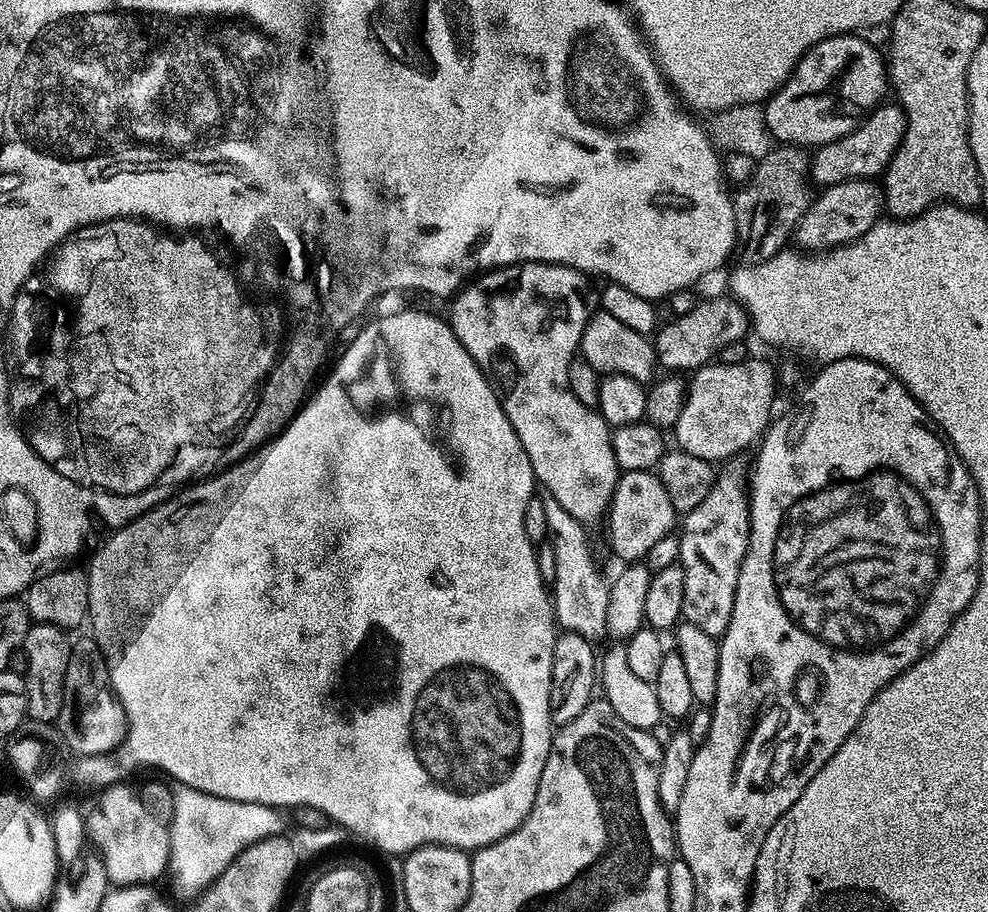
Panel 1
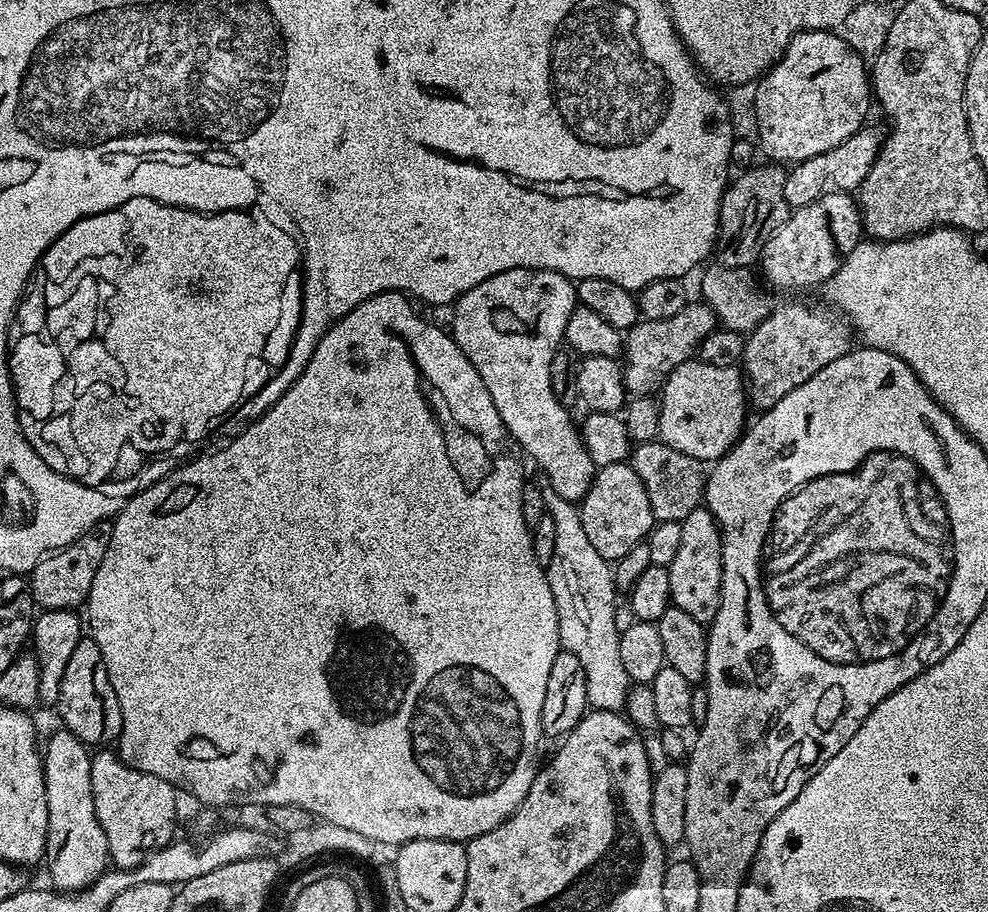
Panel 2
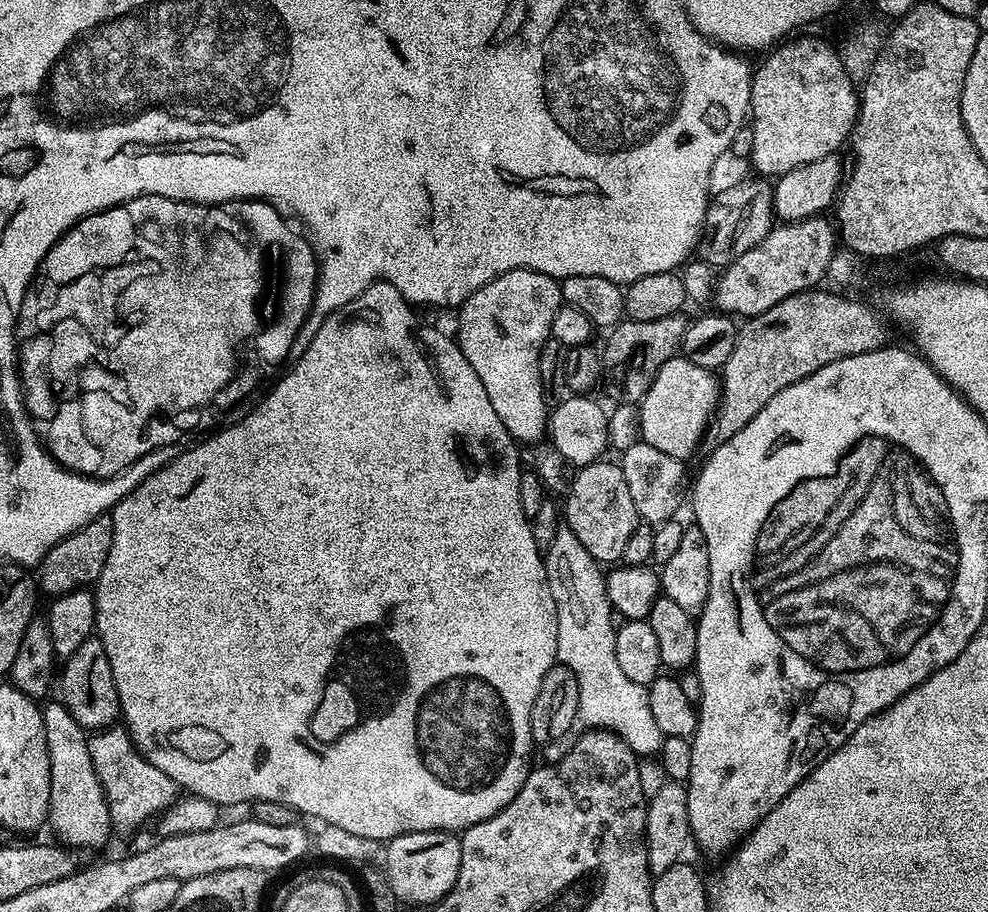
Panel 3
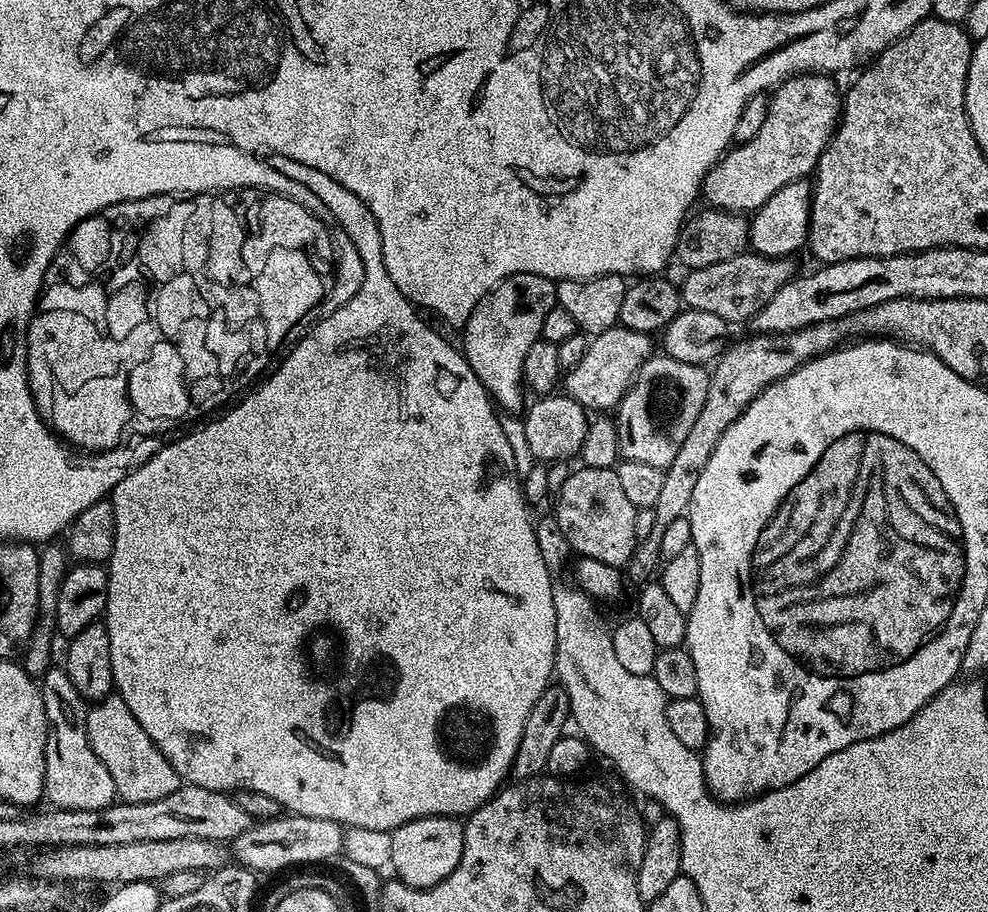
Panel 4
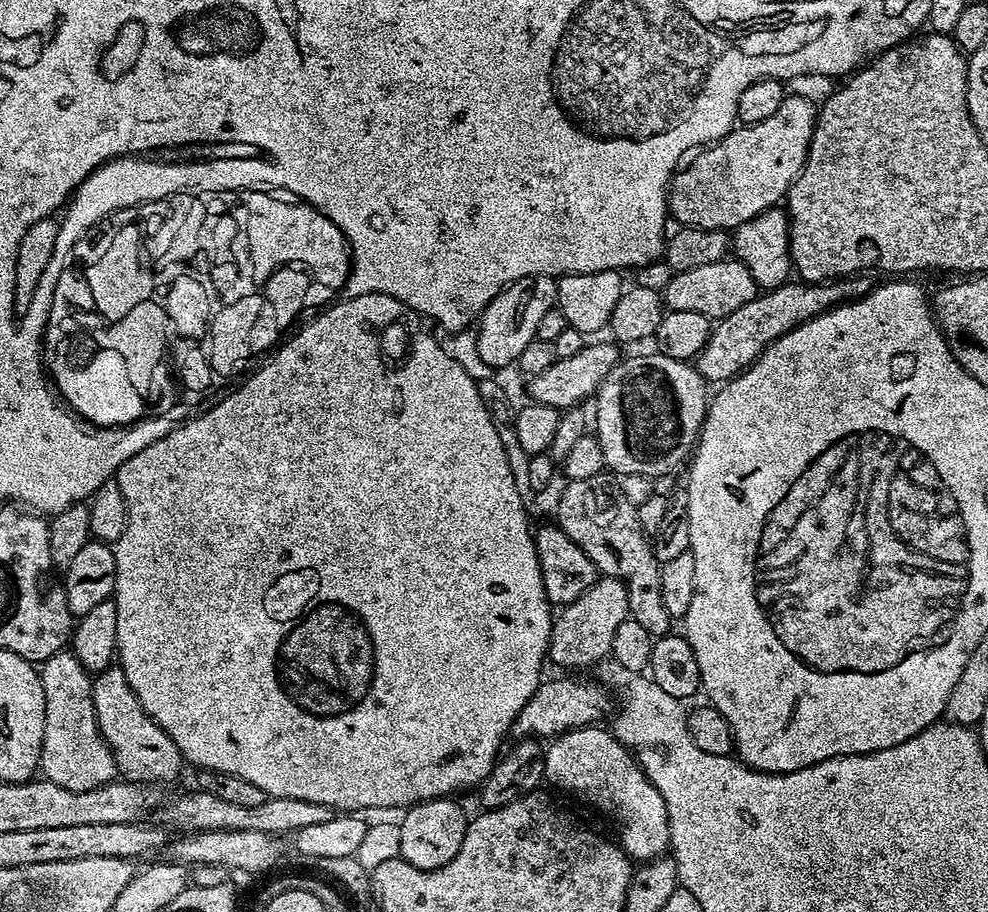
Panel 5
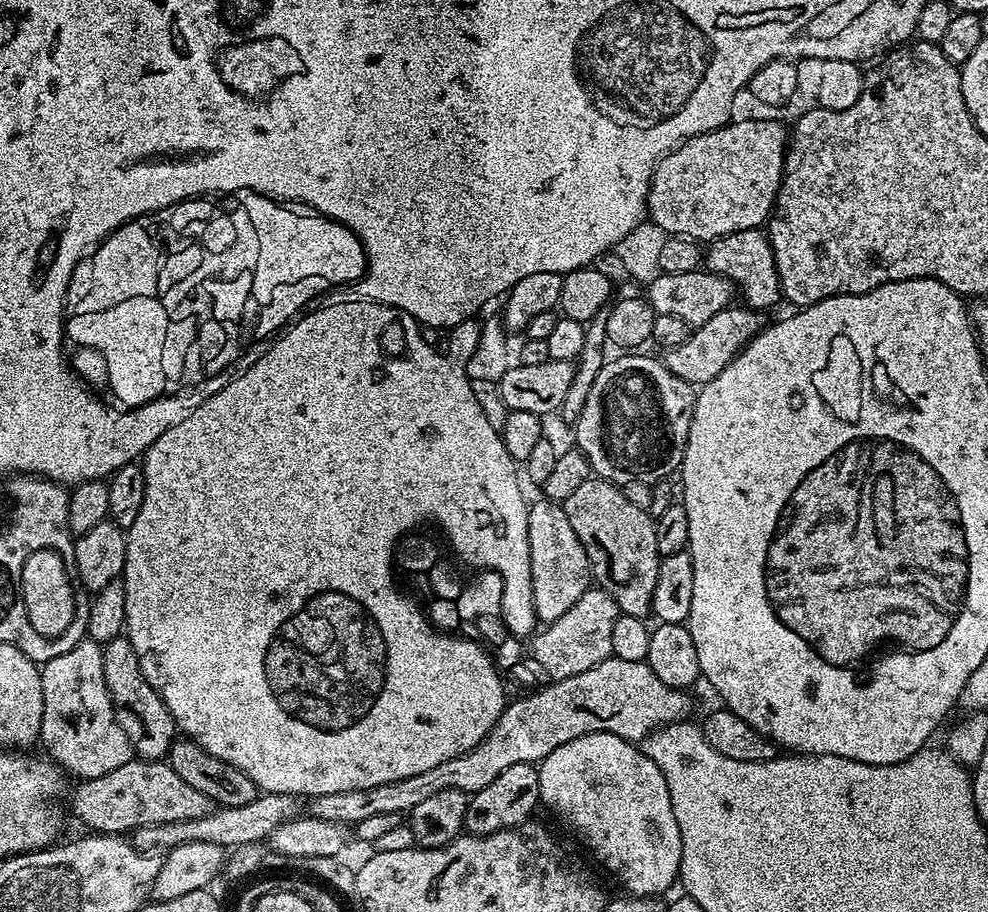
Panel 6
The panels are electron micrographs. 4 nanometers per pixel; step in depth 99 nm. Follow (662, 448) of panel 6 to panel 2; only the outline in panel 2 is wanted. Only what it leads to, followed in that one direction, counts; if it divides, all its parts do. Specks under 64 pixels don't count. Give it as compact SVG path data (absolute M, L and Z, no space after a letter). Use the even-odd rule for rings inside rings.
M693 358L678 366L663 381L664 393L658 399L660 409L659 439L682 454L701 462L715 462L733 448L746 428L744 404L746 408L746 380L739 367L710 366L698 358Z

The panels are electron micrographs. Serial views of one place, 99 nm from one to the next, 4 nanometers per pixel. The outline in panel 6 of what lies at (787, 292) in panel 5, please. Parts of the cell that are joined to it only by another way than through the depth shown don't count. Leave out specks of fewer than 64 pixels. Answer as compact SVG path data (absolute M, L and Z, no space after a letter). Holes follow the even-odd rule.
M729 306L718 310L718 314L710 318L710 322L689 331L686 342L663 353L662 359L670 374L678 374L678 378L690 385L703 386L718 378L718 374L722 374L722 370L730 366L733 358L759 334L762 327L761 313L757 309L747 306L736 307Z

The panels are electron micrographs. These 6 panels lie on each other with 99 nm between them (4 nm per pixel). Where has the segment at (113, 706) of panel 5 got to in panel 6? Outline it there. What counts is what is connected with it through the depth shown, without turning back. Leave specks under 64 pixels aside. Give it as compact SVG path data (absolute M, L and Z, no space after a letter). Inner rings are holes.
M121 634L103 645L104 661L102 670L106 678L106 690L113 704L122 713L120 725L126 730L135 755L142 760L163 761L168 754L168 747L177 739L178 729L170 710L166 710L166 702L146 682L142 674L142 666L138 664L138 654L134 654L134 646L130 646L127 635Z

